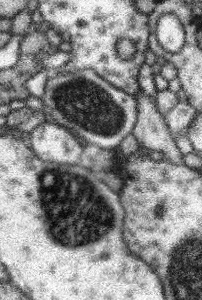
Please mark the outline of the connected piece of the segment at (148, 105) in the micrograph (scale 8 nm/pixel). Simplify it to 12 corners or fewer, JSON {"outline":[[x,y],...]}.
{"outline":[[138,89],[132,130],[141,148],[162,152],[183,163],[165,118],[155,102]]}

